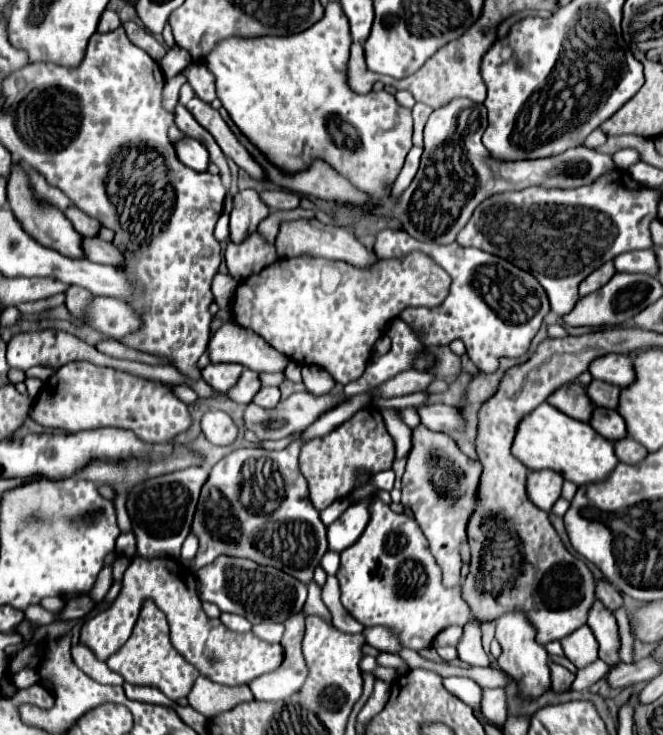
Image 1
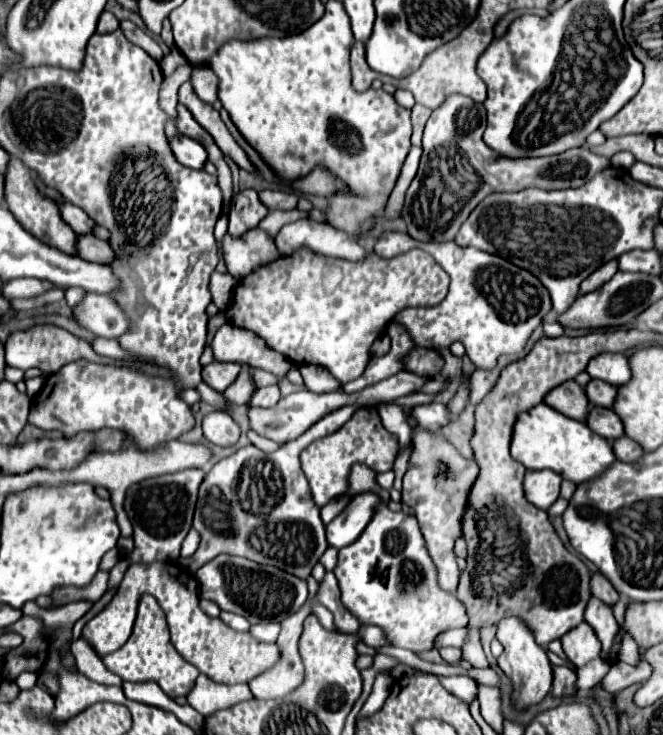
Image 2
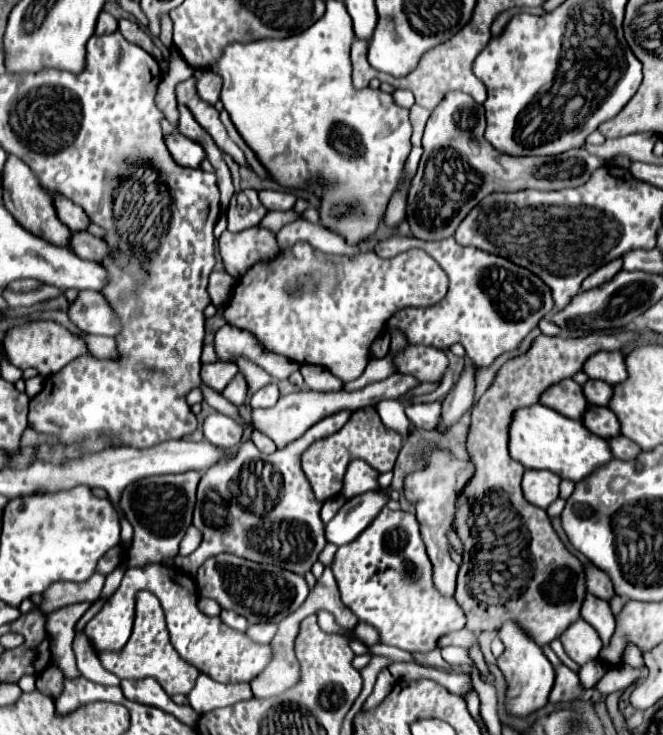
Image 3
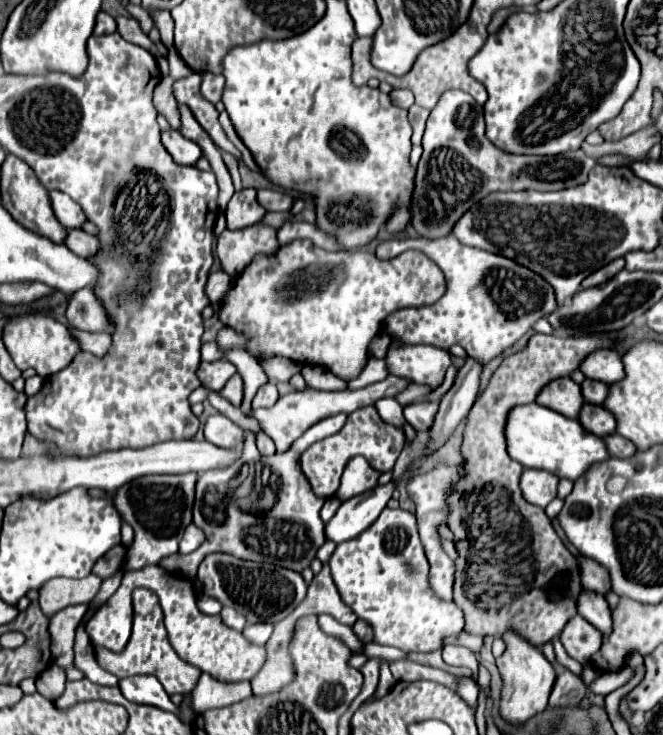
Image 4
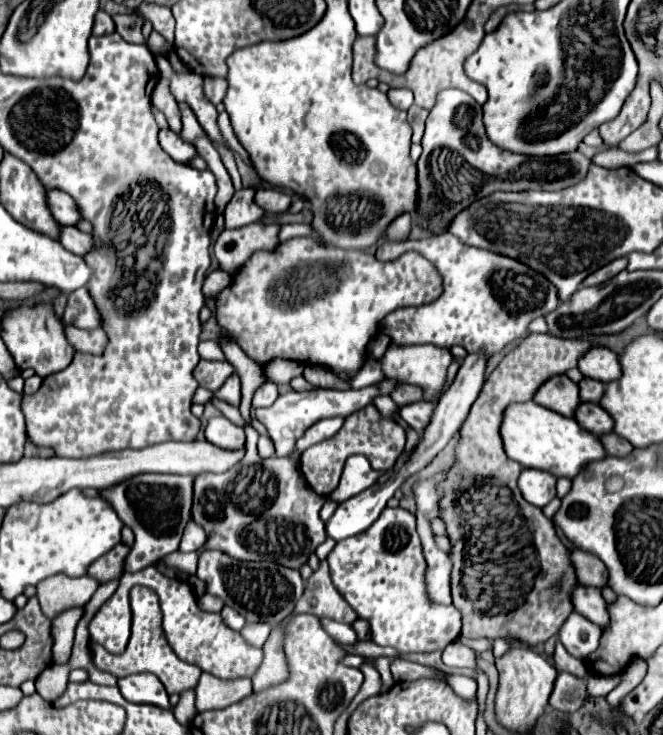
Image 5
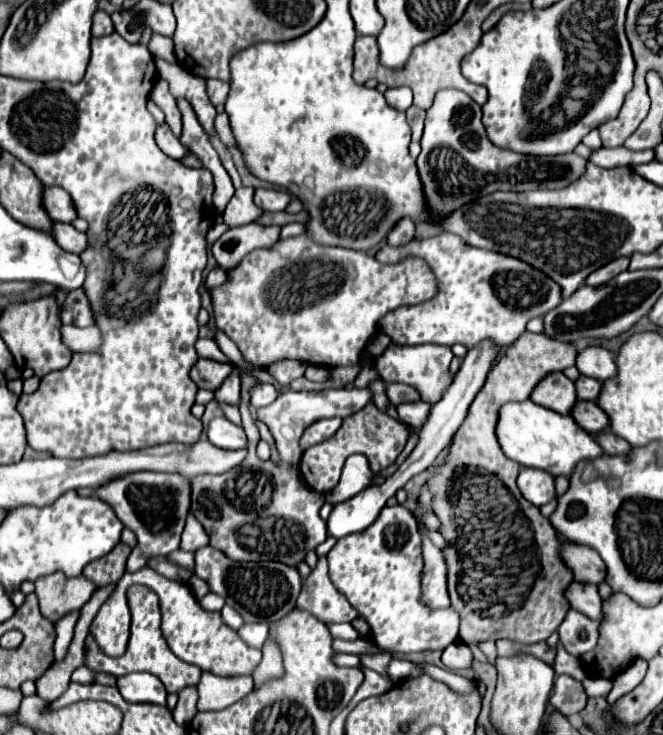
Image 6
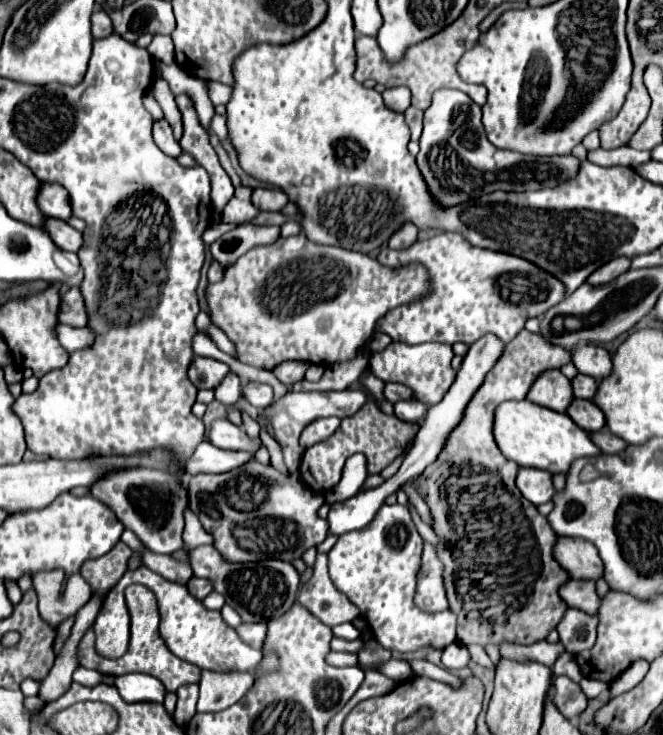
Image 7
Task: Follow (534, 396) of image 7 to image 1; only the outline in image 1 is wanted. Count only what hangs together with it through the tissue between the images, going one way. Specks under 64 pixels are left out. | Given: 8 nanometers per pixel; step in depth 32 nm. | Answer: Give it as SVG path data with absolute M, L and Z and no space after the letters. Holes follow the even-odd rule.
M564 384L548 398L548 402L552 406L556 406L560 412L564 412L580 422L588 422L594 412L594 404L592 404L590 396L586 394L586 390L582 386L576 386L576 384Z

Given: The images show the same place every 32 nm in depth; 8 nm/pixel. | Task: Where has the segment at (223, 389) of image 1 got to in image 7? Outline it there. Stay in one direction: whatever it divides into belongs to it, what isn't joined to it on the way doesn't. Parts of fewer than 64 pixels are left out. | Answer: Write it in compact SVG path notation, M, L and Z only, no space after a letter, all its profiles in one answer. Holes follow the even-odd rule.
M196 356L194 362L190 364L188 376L190 376L192 384L196 384L196 388L214 390L214 388L224 380L224 376L226 376L228 372L230 372L230 368L228 368L224 362Z

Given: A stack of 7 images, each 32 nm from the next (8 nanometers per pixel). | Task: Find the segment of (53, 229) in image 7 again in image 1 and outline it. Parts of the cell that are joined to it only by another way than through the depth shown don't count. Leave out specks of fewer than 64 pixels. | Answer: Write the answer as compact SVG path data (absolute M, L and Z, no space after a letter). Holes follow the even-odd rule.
M84 238L84 252L88 260L98 262L98 264L110 264L116 268L126 264L126 256L120 248L98 238Z

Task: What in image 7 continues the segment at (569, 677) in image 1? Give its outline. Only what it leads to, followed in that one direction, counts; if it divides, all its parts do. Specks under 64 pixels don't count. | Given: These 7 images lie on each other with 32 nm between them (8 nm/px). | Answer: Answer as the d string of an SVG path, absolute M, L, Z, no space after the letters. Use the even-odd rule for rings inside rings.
M556 676L552 686L552 702L566 718L578 716L586 708L588 698L584 696L584 692L580 692L578 682L570 680L568 676Z

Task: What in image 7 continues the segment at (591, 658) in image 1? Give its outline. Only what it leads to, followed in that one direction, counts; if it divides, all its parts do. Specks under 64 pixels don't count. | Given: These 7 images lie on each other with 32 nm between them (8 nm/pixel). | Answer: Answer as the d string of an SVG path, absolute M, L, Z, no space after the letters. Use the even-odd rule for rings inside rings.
M568 608L564 620L556 630L560 634L560 642L564 644L564 650L576 656L578 652L592 648L592 644L596 642L596 626L596 616L588 616L576 608Z

